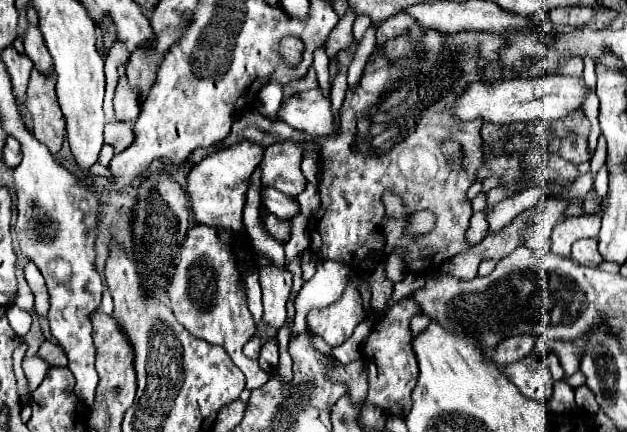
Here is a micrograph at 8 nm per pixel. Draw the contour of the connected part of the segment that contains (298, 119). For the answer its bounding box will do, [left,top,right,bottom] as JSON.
[278,88,334,136]

